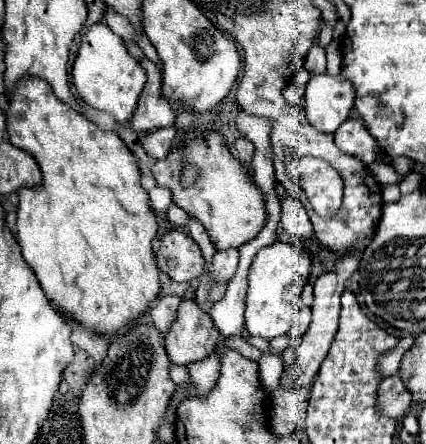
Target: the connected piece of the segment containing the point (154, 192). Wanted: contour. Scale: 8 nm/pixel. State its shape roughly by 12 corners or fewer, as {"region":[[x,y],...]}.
{"region":[[155,186],[149,190],[151,208],[165,212],[171,204],[171,192]]}

